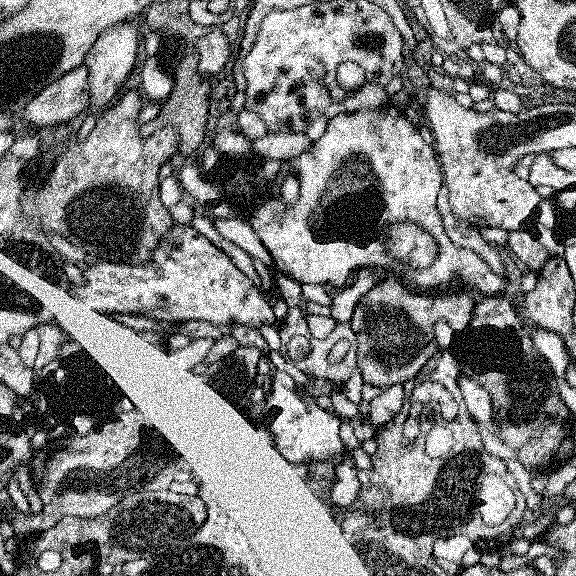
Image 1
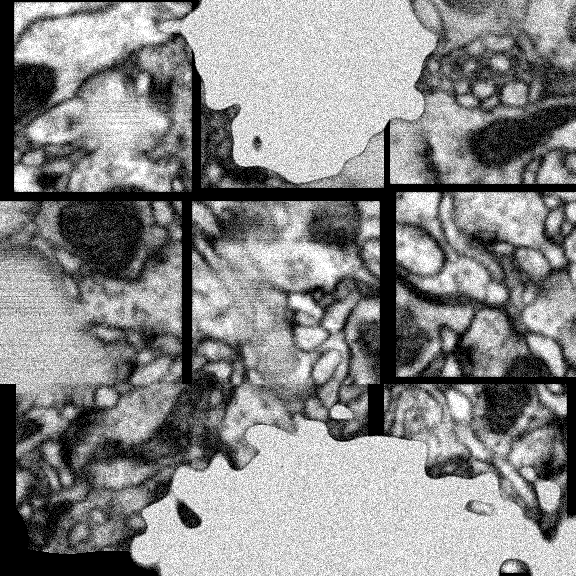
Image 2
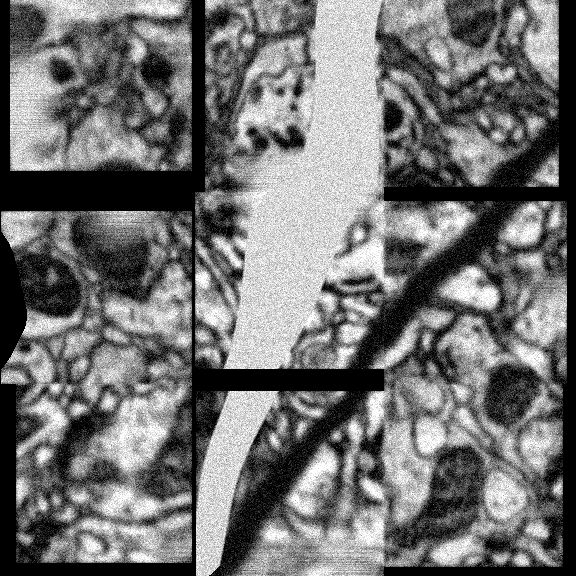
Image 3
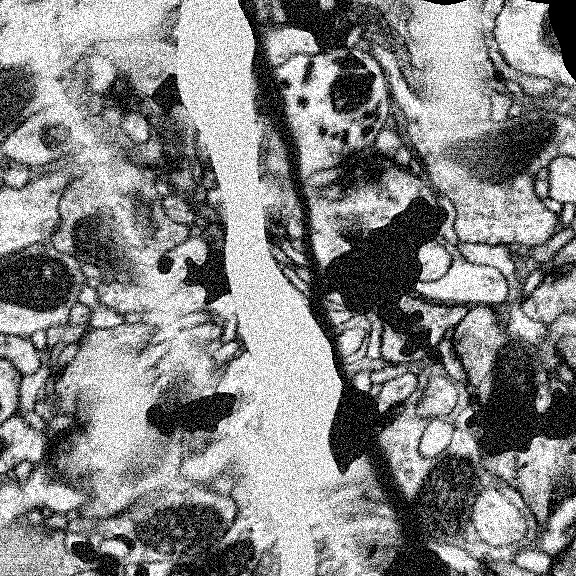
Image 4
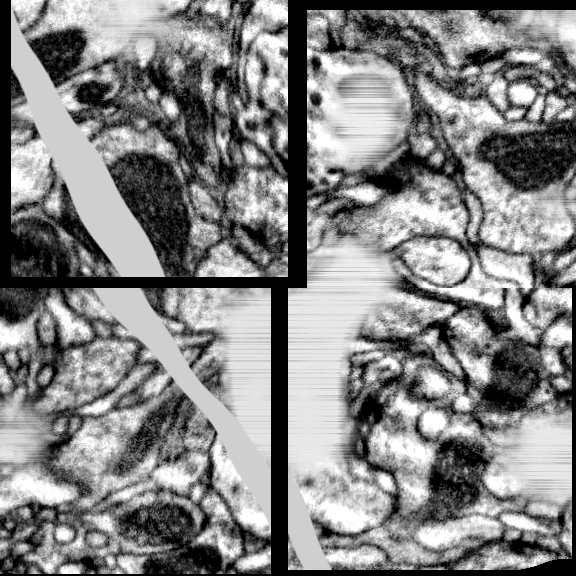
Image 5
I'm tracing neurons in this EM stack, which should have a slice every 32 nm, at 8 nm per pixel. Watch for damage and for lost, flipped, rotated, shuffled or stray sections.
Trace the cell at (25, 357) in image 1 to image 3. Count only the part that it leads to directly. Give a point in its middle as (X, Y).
(56, 345)

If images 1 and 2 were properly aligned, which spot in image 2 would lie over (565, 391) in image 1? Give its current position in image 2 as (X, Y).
(546, 398)

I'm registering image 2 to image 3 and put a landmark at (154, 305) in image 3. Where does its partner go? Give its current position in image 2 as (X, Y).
(151, 291)

